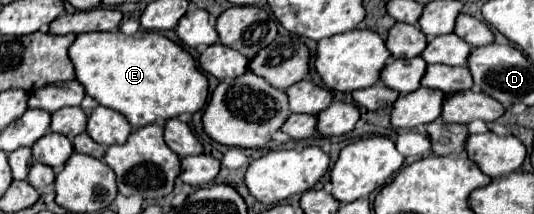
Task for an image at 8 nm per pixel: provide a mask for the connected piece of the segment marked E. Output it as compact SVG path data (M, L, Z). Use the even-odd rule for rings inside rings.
M139 30L133 36L121 32L79 34L69 48L75 66L75 80L83 84L85 94L101 106L117 110L133 128L147 124L163 125L183 112L195 114L207 102L209 82L195 66L195 60L179 44L157 32Z

